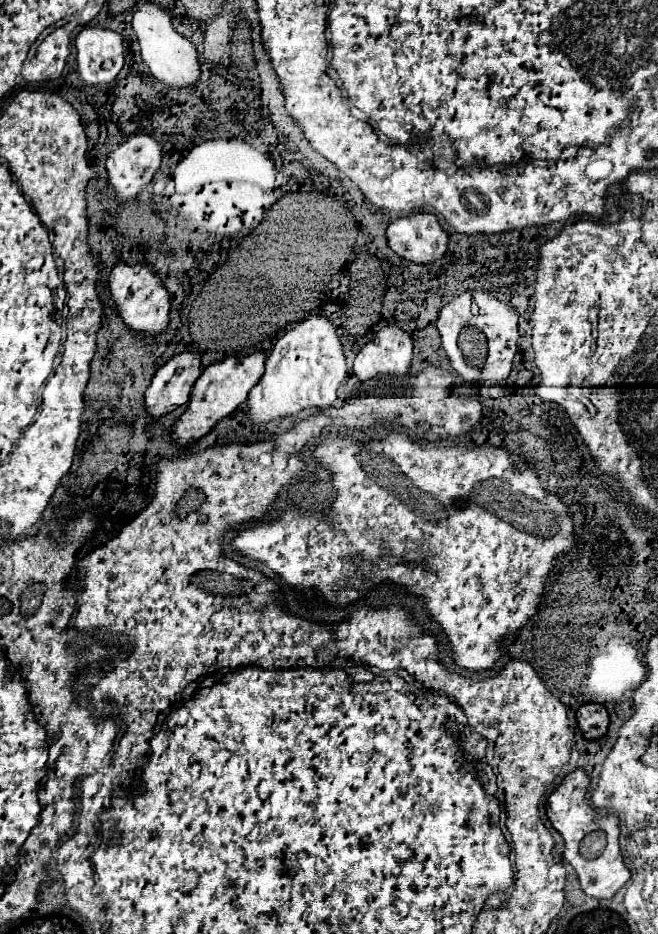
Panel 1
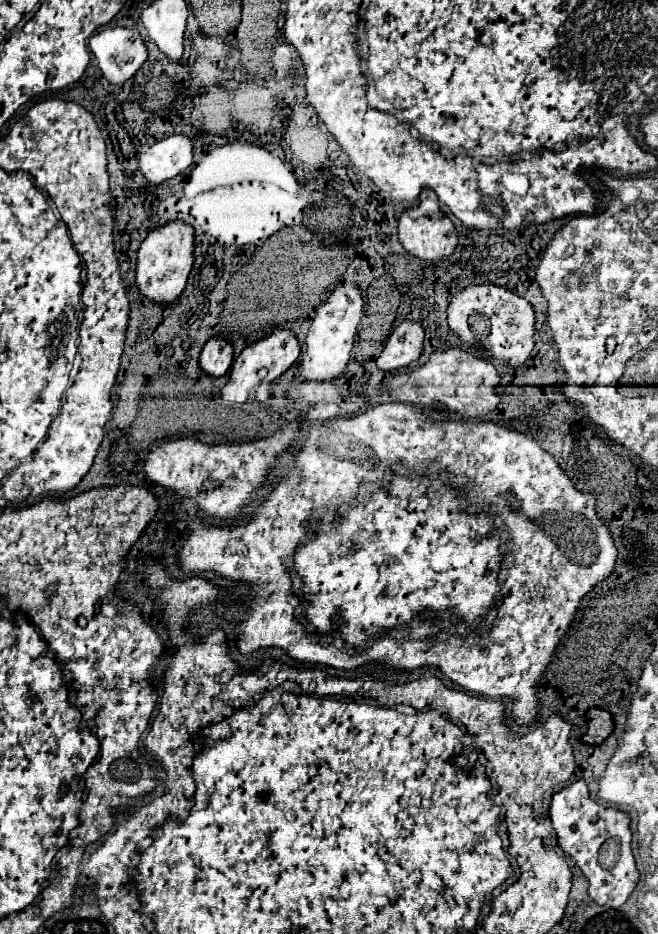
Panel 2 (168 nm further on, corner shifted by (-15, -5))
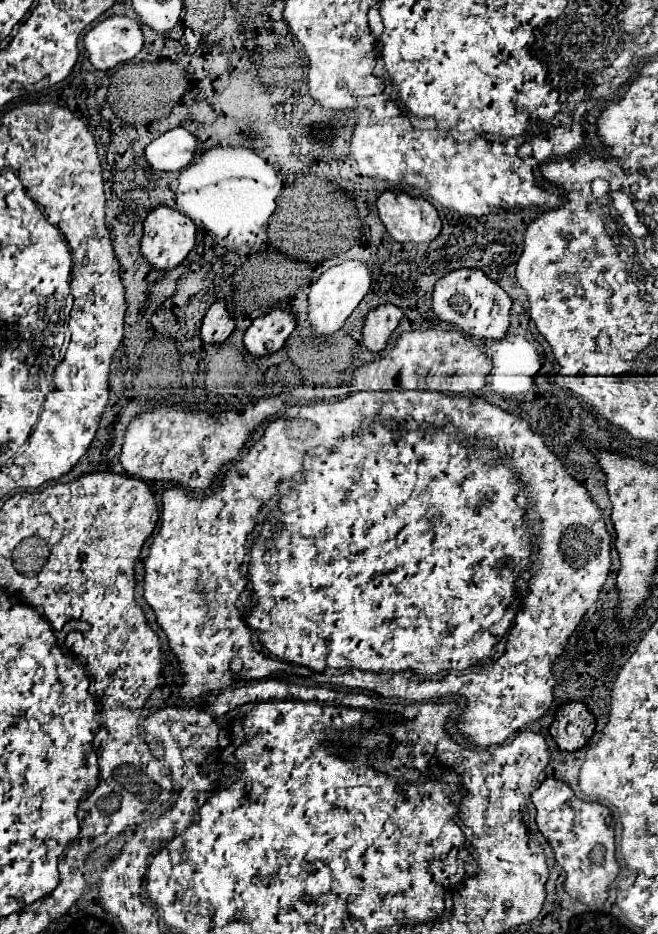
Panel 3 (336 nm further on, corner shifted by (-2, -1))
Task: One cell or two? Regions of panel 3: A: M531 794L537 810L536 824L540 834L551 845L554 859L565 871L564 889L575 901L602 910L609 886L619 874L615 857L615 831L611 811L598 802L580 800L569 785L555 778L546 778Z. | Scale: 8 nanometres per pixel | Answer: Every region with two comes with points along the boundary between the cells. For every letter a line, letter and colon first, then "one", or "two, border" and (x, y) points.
A: one

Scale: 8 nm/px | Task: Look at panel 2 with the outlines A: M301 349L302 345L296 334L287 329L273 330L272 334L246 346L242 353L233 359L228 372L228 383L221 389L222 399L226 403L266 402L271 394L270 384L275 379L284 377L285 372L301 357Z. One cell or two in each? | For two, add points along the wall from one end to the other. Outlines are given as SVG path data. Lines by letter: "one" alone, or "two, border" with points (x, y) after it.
A: one

